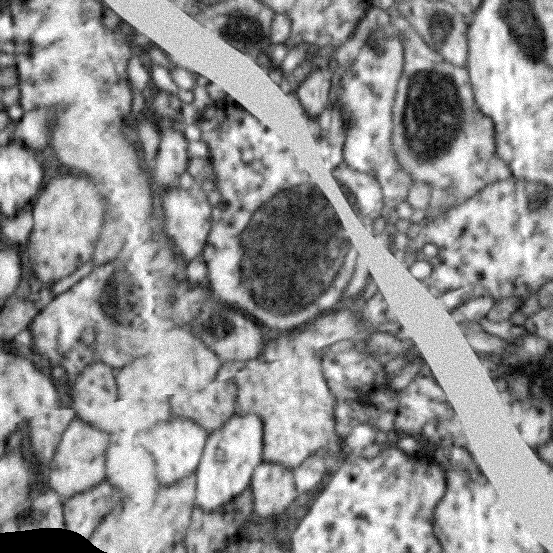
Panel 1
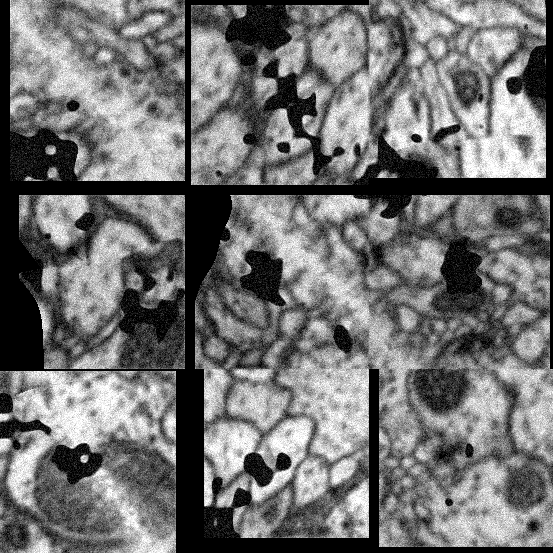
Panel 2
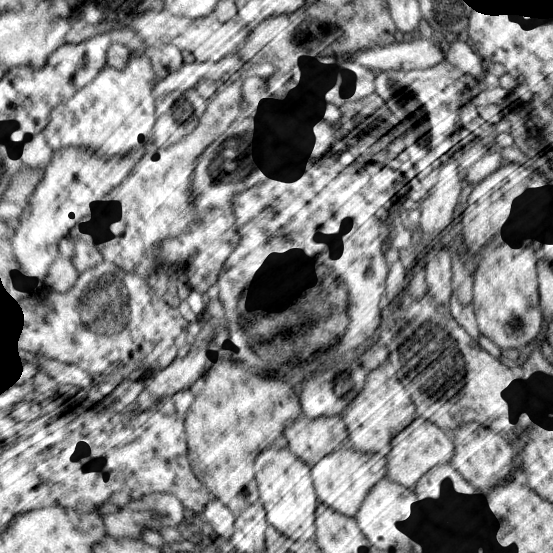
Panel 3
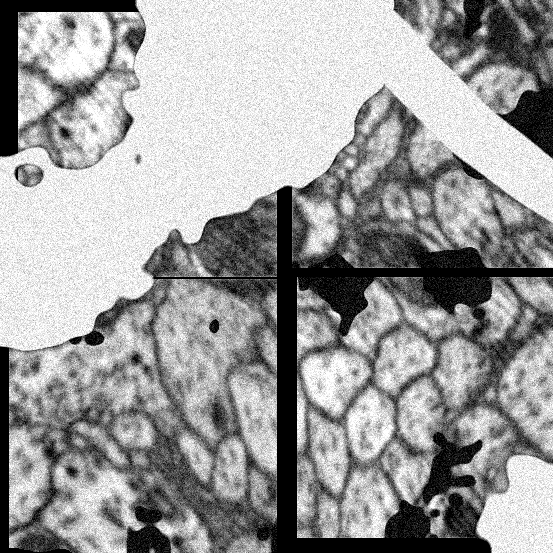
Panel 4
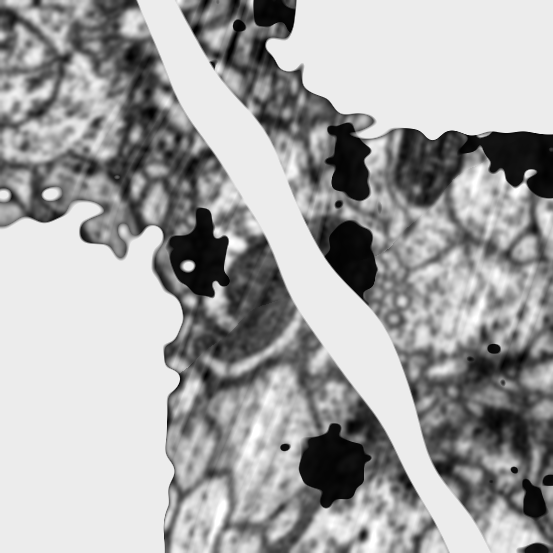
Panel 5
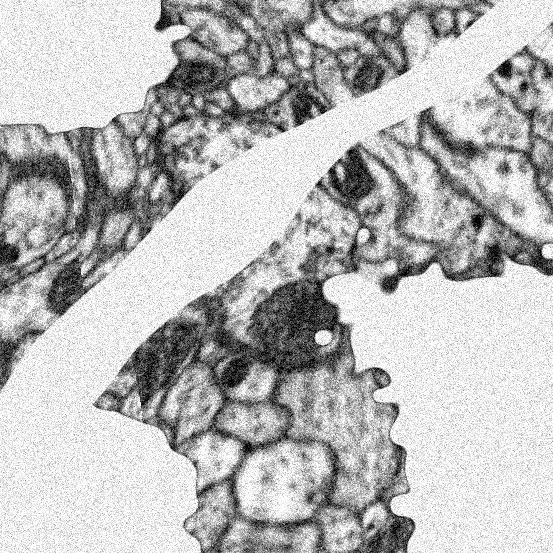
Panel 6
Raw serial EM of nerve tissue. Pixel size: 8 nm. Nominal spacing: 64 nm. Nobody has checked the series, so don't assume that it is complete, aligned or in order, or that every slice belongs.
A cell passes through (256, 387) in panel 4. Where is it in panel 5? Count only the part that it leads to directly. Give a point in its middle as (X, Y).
(199, 517)

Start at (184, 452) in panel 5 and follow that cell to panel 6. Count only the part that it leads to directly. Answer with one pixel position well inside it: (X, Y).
(252, 424)

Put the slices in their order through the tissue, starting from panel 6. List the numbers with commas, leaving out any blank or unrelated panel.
6, 3, 4, 2, 1, 5

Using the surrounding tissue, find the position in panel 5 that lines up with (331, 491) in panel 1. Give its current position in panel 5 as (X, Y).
(306, 533)

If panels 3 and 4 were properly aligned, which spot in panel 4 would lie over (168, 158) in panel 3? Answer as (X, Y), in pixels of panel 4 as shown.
(130, 79)

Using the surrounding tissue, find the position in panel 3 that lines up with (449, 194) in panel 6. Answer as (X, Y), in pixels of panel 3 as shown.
(130, 186)

